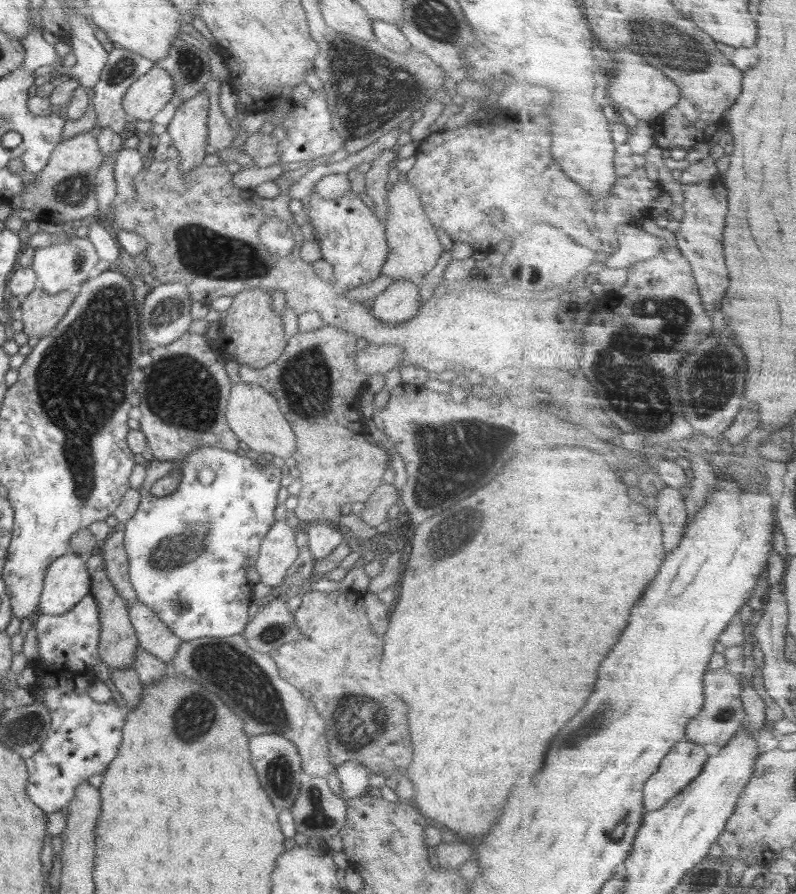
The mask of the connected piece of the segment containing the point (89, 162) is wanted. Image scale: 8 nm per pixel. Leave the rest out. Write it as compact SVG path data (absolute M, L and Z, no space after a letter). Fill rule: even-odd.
M90 132L79 133L60 141L52 151L46 166L35 173L35 180L24 185L21 195L14 196L10 205L13 209L36 213L36 219L45 221L68 221L73 225L93 219L98 212L95 198L95 176L103 154L95 135Z

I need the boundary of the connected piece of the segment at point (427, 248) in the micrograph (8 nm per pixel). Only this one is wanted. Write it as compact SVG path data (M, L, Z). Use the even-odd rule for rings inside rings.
M398 181L387 192L387 217L385 218L385 233L389 244L389 256L382 268L382 276L414 276L428 274L437 268L438 259L444 246L438 239L436 228L424 212L418 189L409 181Z

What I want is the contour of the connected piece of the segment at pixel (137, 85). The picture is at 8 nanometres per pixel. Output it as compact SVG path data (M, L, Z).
M155 65L127 88L123 109L135 120L152 122L174 92L174 80L169 72Z

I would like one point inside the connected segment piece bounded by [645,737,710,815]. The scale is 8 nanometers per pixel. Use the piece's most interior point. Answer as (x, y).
(686, 762)

